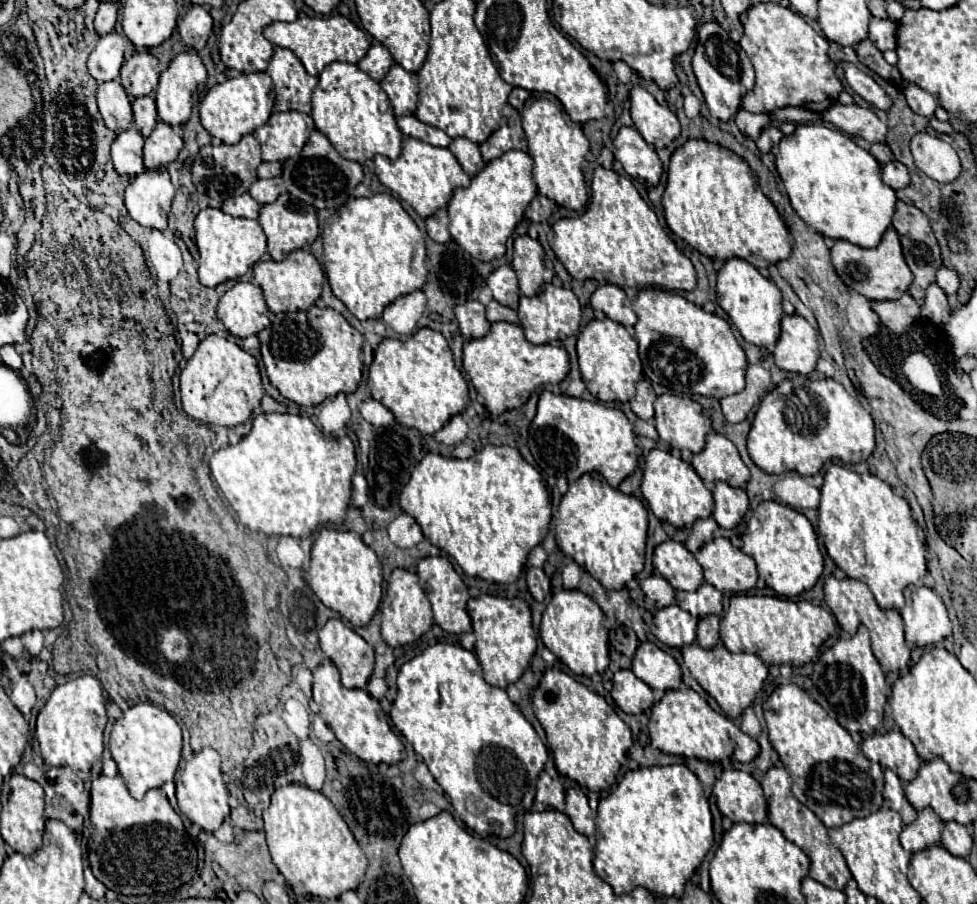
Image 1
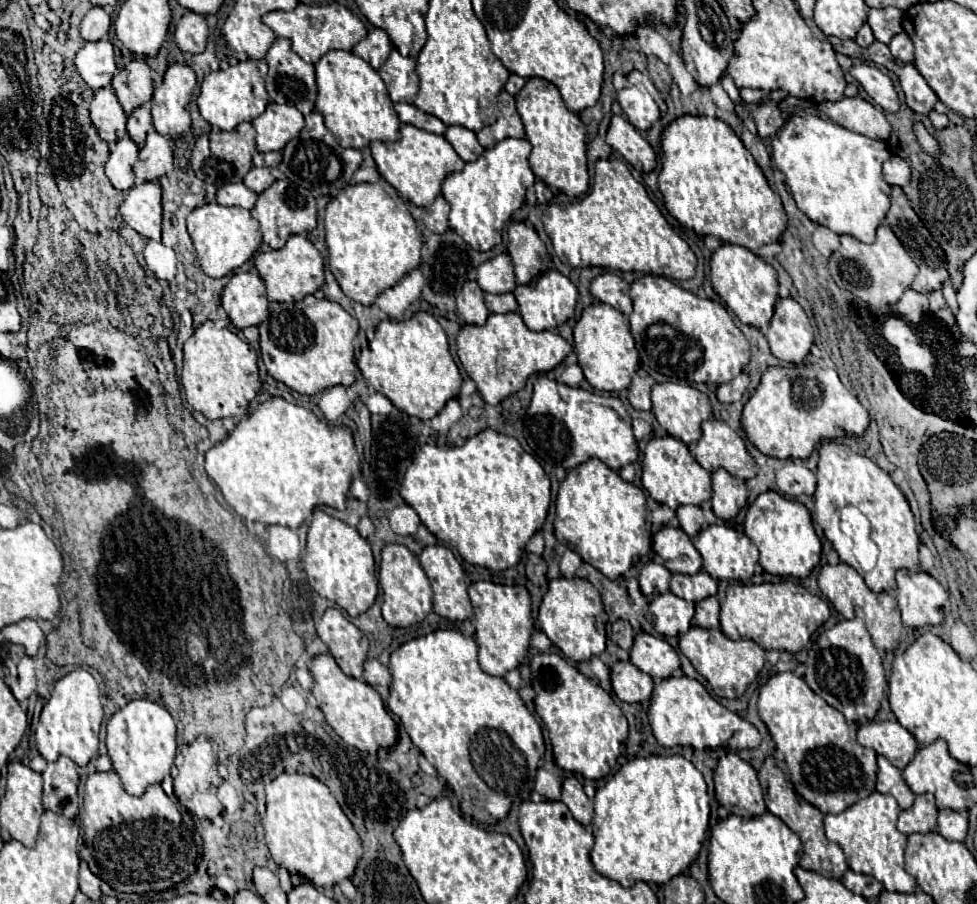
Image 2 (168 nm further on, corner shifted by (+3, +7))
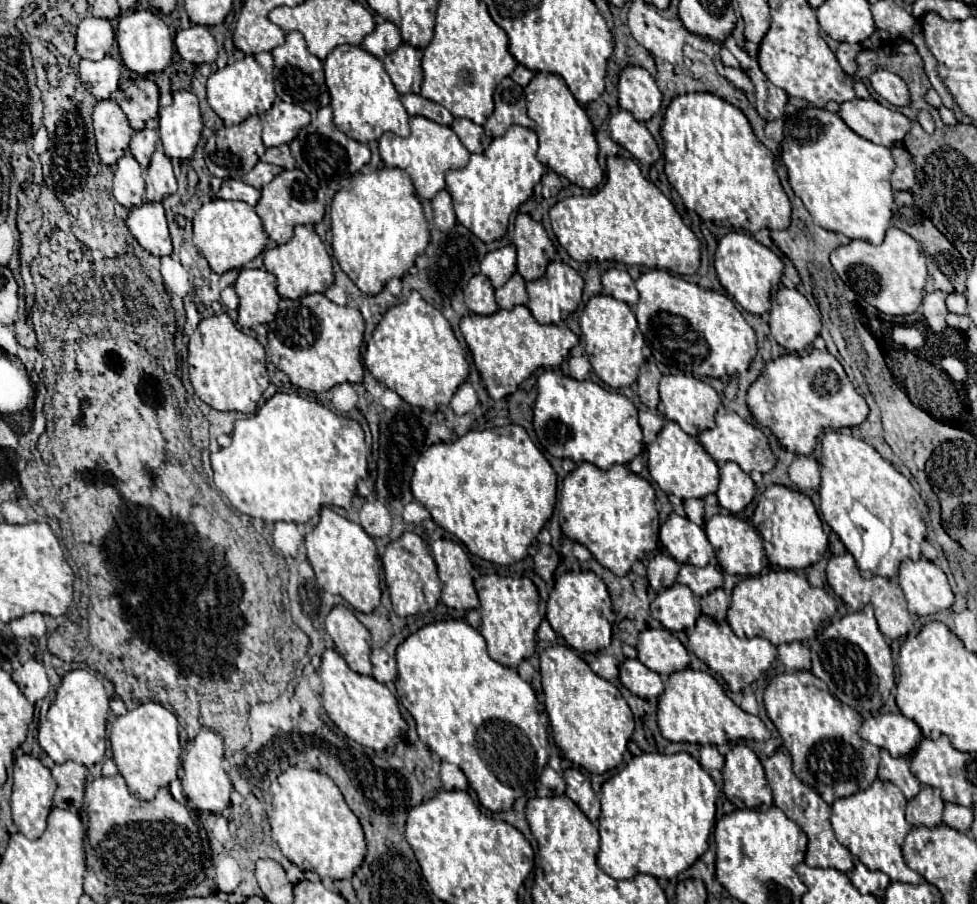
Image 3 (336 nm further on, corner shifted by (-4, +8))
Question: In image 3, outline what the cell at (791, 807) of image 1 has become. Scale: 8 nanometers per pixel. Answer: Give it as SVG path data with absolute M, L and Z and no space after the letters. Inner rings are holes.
M776 751L764 763L764 769L766 769L768 783L772 787L772 793L774 793L774 805L780 807L786 813L786 817L796 821L808 837L808 851L806 851L804 863L808 867L832 867L832 869L838 869L838 871L844 871L844 873L854 869L852 853L844 845L840 845L834 837L834 831L832 831L832 825L830 825L830 805L826 801L822 801L818 791L810 789L808 785L804 785L794 775L792 759L788 755L784 755L782 751Z

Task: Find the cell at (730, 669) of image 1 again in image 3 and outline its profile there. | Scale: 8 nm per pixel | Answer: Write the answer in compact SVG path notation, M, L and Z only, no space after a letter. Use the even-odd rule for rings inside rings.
M700 615L696 619L696 627L690 633L688 645L694 651L694 655L698 659L702 659L710 669L720 673L726 679L726 683L730 685L730 689L736 693L742 691L752 681L756 681L776 659L776 647L770 641L766 641L762 637L740 639L734 635L728 621L714 621L712 617L706 617L706 615Z

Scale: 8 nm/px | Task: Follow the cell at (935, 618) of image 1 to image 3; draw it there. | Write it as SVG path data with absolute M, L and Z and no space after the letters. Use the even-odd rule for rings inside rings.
M904 559L898 573L898 583L906 595L912 615L932 615L952 607L954 593L944 571L928 559Z

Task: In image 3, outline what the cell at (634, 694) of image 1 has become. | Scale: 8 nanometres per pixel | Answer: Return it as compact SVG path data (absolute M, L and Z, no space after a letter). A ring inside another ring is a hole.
M626 659L620 665L620 681L632 695L638 695L642 699L654 699L664 689L662 677L642 665L638 659Z

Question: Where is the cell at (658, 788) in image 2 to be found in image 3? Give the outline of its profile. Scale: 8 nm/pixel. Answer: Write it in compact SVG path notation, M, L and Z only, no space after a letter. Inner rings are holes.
M645 753L634 756L632 761L618 771L612 779L608 779L602 789L600 789L601 813L598 819L598 831L600 835L600 851L598 853L598 865L604 873L608 873L614 879L632 879L638 873L646 873L652 875L656 879L674 879L678 877L682 871L686 871L698 857L702 857L709 847L709 837L712 832L712 827L716 823L716 801L718 798L719 789L712 781L712 777L700 767L700 763L688 755L688 753L674 753L674 755L666 755L666 753Z

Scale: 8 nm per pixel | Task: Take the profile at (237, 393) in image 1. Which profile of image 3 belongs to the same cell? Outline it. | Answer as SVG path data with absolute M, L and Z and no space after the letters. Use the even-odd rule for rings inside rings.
M212 315L200 321L188 341L190 383L196 395L218 411L254 413L256 405L270 383L264 347L250 335L242 333L226 315Z

